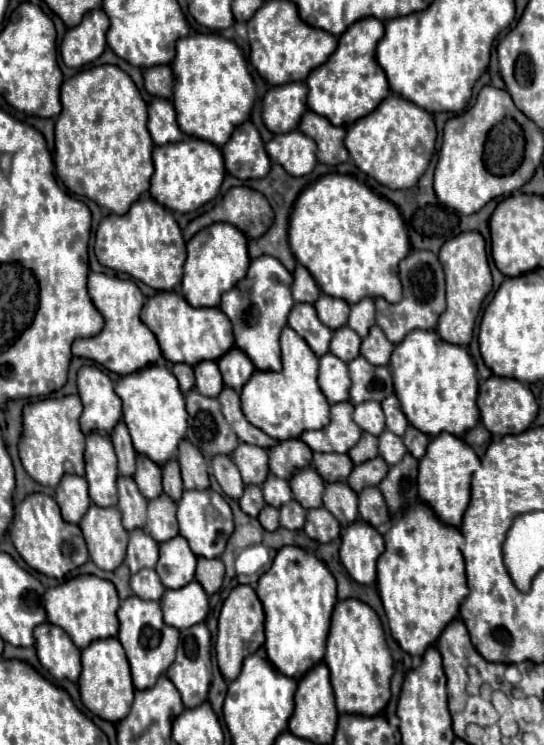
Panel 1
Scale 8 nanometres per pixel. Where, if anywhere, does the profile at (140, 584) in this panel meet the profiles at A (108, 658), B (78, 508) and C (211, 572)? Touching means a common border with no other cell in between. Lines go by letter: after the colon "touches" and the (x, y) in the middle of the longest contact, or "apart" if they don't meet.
A: apart
B: apart
C: apart

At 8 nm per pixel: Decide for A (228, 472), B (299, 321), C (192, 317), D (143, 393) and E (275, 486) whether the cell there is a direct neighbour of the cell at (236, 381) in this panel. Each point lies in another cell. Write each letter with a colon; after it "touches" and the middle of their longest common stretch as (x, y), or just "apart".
A: apart
B: apart
C: touches (225, 353)
D: apart
E: apart

